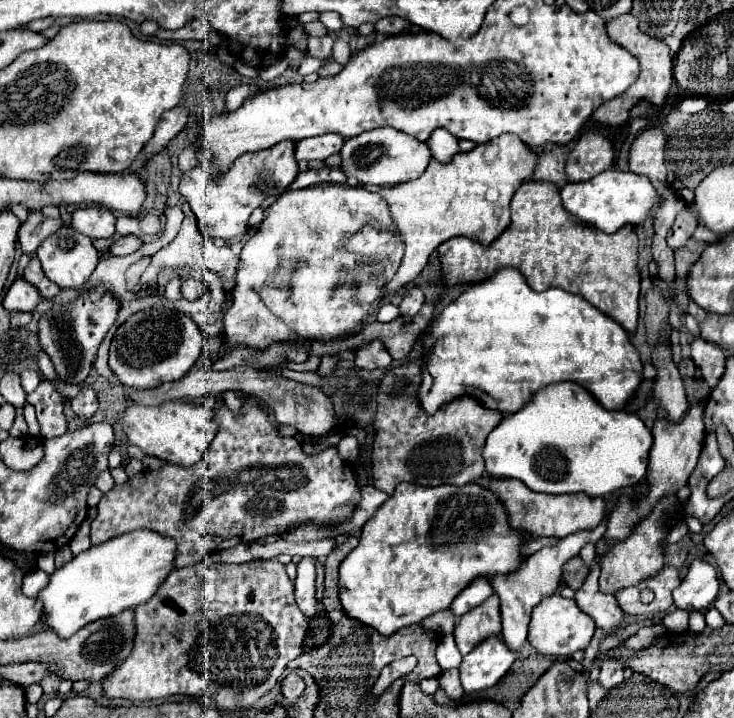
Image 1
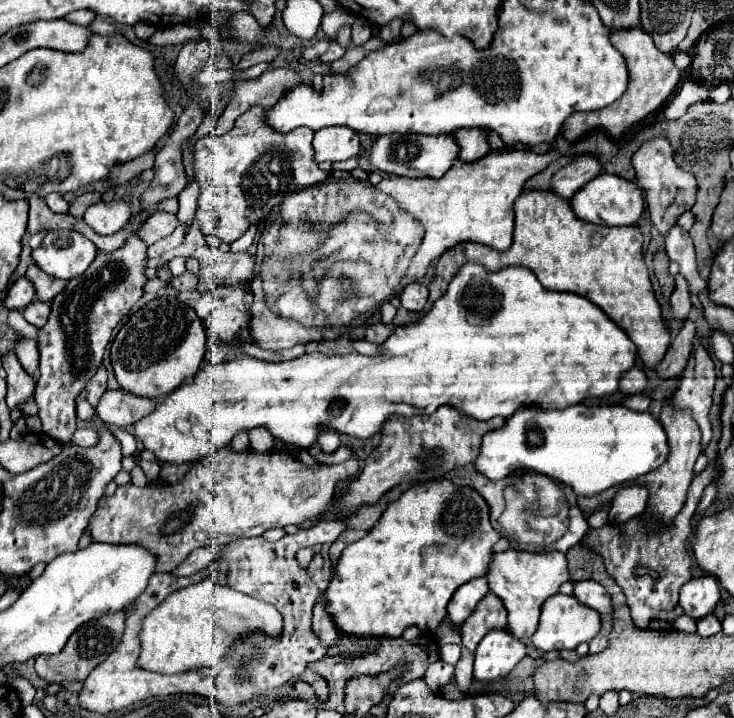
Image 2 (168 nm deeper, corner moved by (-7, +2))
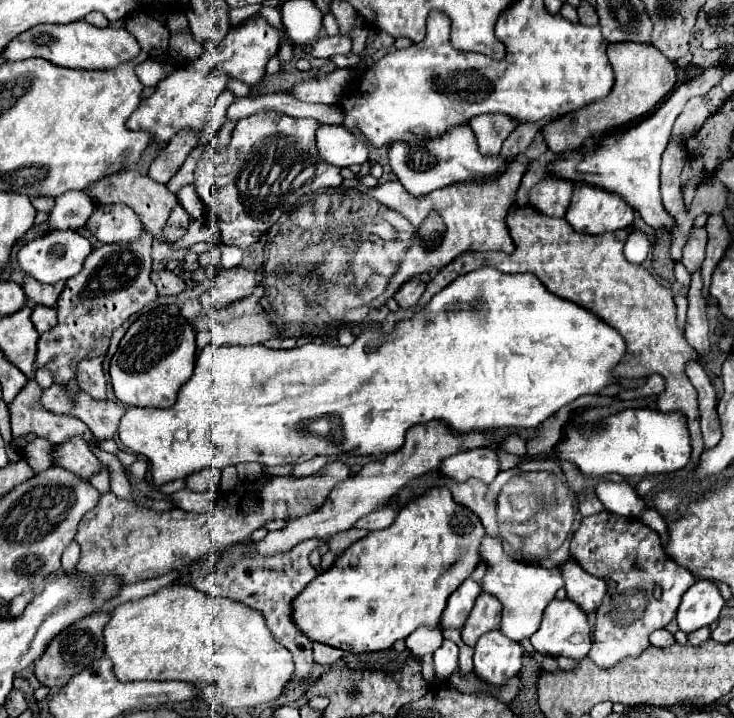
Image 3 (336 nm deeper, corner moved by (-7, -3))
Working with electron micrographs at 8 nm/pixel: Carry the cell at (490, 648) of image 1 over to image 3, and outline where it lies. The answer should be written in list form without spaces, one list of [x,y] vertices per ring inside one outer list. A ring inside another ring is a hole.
[[[501,630],[485,632],[475,646],[475,672],[481,680],[503,686],[521,670],[523,648]]]

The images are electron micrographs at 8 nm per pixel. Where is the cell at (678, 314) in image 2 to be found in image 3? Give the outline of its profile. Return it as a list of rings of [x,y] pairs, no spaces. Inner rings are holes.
[[[691,228],[689,240],[683,246],[683,258],[681,258],[681,262],[687,266],[689,272],[695,272],[703,264],[705,246],[707,246],[707,232],[705,232],[705,228]]]

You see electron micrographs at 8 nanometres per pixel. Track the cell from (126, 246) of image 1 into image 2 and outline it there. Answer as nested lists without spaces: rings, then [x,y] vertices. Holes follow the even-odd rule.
[[[155,213],[153,217],[149,217],[143,227],[137,231],[139,239],[147,245],[153,245],[155,241],[167,237],[173,233],[173,229],[177,227],[177,217],[171,213]]]

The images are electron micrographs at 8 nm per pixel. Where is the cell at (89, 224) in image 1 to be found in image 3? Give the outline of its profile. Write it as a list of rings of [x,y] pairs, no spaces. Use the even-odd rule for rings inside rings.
[[[105,204],[95,208],[85,228],[103,244],[121,244],[139,240],[143,224],[125,204]]]

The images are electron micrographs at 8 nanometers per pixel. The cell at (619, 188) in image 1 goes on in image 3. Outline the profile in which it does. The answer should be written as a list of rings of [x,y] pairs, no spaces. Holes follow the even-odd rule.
[[[577,184],[565,220],[579,234],[605,234],[633,224],[635,210],[617,194]]]

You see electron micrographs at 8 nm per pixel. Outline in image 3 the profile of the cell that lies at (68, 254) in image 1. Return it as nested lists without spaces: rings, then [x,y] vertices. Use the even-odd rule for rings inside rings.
[[[55,230],[21,246],[21,250],[17,252],[17,262],[27,276],[33,276],[35,280],[45,284],[55,284],[59,280],[69,280],[71,276],[81,272],[89,252],[91,252],[91,244],[81,234],[73,230]]]

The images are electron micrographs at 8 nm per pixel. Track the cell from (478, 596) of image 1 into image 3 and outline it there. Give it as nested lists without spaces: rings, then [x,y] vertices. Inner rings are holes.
[[[471,578],[465,580],[465,584],[461,584],[453,596],[449,596],[449,604],[441,616],[441,628],[463,628],[479,592],[481,586],[477,582]]]

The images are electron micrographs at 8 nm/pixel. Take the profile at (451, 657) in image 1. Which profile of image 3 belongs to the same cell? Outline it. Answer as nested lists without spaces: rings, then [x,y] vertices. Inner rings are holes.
[[[445,640],[441,644],[441,648],[435,650],[435,654],[433,654],[433,674],[439,682],[445,682],[453,674],[453,670],[457,668],[457,656],[459,656],[459,648],[451,640]]]

